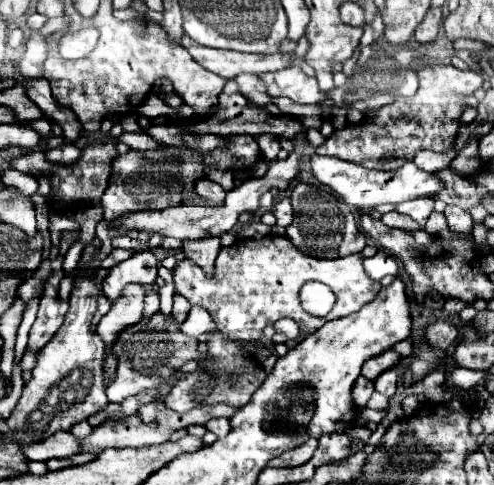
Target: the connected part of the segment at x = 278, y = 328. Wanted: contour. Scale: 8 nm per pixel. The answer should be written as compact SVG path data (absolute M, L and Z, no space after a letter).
M281 318L281 320L277 320L277 322L273 324L273 328L275 328L275 332L285 334L289 340L295 340L295 338L299 336L299 326L297 326L297 322L291 320L291 318Z

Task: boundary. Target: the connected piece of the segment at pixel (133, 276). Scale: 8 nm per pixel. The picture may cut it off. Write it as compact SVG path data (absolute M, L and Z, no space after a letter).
M145 250L113 266L103 282L103 290L107 298L115 300L127 284L135 282L135 284L151 286L155 284L155 280L157 280L157 258L153 256L153 252Z

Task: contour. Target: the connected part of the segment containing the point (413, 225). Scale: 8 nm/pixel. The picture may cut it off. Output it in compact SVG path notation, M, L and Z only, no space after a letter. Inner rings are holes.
M389 212L389 214L383 214L383 218L381 218L387 226L391 226L391 228L401 228L401 230L421 230L421 226L415 222L415 220L411 220L411 218L407 218L407 216L403 216L403 214L399 214L399 212Z

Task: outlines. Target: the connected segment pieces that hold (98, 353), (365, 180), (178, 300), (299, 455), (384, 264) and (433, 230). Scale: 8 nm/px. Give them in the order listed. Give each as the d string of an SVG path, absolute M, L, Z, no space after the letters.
M81 268L81 278L75 280L75 288L69 298L69 312L55 334L55 338L37 354L35 368L31 380L23 386L23 394L13 408L11 416L7 418L7 426L17 430L19 434L31 434L33 442L43 442L49 436L53 436L57 430L69 430L75 422L87 420L91 414L97 410L103 410L109 406L109 400L103 390L103 340L91 332L91 318L97 310L97 282L95 280L85 280L85 268Z
M315 156L313 158L313 176L335 190L343 202L355 206L355 208L367 208L367 206L379 206L379 204L399 204L403 200L413 200L419 196L435 196L443 190L443 182L439 174L431 174L425 170L419 170L413 162L405 162L401 168L383 172L383 170L367 170L359 164L343 162L339 158L329 156Z
M175 291L173 295L172 314L179 324L182 324L185 321L190 309L191 304Z
M309 438L303 446L299 446L295 450L289 450L287 454L281 454L279 458L273 458L271 462L267 462L267 466L275 466L275 468L295 468L295 466L305 464L315 450L317 450L317 440L315 438Z
M377 252L373 258L365 258L363 266L365 266L365 272L369 274L369 278L373 278L373 280L381 280L387 274L391 274L391 276L397 274L397 260L385 252Z
M431 212L431 216L427 218L425 226L423 226L429 234L433 236L441 236L441 238L455 238L457 234L449 230L447 222L445 222L445 216L441 212Z

